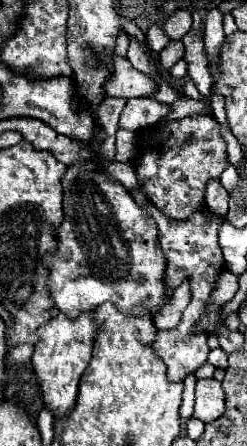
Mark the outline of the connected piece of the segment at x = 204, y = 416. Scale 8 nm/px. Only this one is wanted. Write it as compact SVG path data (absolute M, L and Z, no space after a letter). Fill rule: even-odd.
M215 378L197 380L193 418L201 422L213 422L223 414L223 410L225 410L225 396L221 390L221 382L217 382Z

